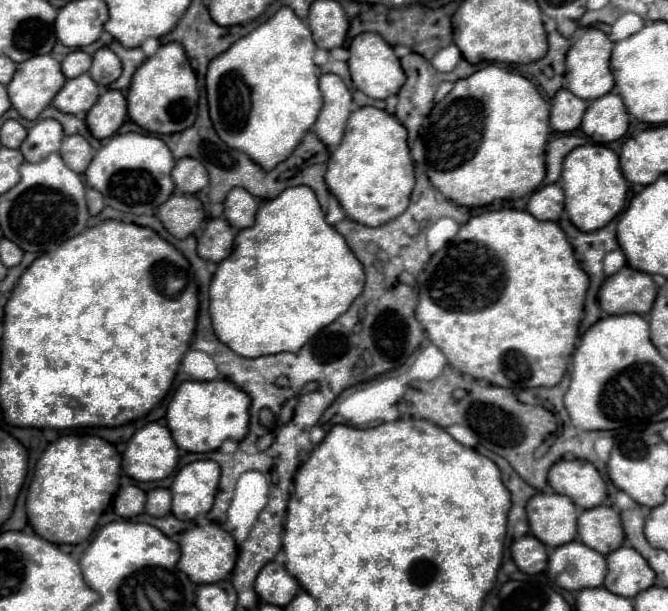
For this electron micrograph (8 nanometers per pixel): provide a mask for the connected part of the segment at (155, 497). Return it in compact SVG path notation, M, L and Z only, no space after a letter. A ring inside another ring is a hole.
M152 489L146 501L146 513L152 517L164 517L170 513L170 491L168 489Z

